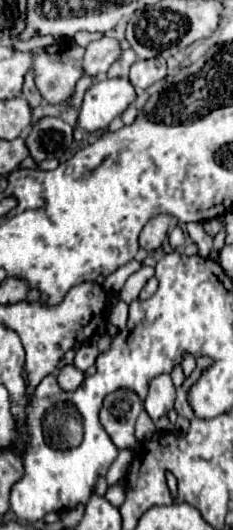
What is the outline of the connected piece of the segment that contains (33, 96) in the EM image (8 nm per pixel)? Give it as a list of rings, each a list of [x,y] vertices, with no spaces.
[[[29,70],[29,72],[25,74],[23,98],[29,102],[29,106],[31,106],[31,108],[35,108],[35,106],[39,106],[39,104],[41,104],[41,94],[39,94],[39,90],[37,90],[35,82],[33,82],[33,70]]]

